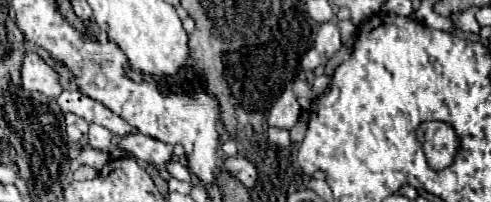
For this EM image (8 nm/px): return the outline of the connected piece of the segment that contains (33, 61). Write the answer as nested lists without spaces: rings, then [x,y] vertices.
[[[28,50],[22,64],[22,88],[56,98],[62,92],[60,74],[50,64],[46,64],[36,52]]]

